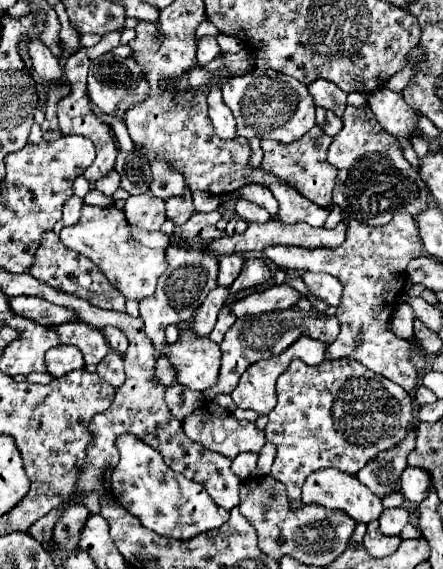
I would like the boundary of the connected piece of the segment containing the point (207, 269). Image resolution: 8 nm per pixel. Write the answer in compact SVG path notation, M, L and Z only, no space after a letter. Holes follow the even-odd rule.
M168 247L166 259L168 259L168 273L160 277L154 295L140 301L140 317L144 319L144 331L150 337L158 357L162 355L162 349L166 345L164 339L166 325L192 319L192 311L196 311L202 305L204 297L216 287L216 269L218 269L218 259L208 257L202 247L190 247L190 249ZM178 301L186 301L186 303L178 303Z

